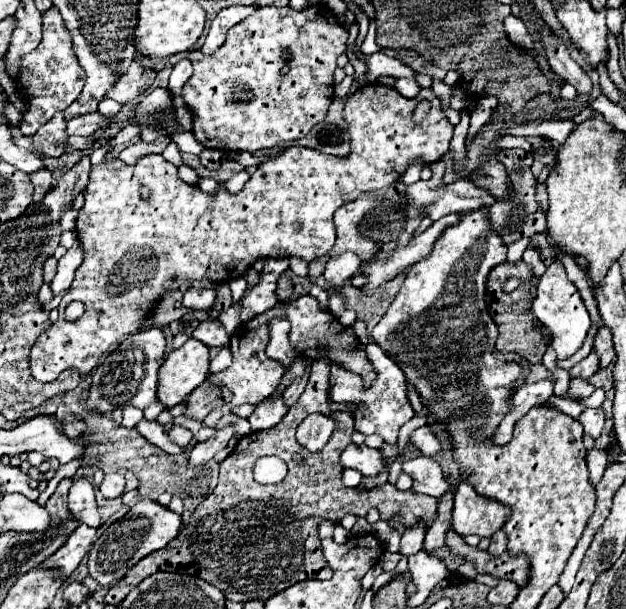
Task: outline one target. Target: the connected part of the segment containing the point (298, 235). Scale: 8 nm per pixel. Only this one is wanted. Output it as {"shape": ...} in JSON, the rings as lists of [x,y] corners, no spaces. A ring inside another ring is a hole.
{"shape":[[[381,83],[363,85],[363,87],[359,87],[359,89],[347,99],[347,103],[345,103],[345,107],[343,107],[343,119],[345,119],[347,125],[349,125],[349,137],[351,137],[351,151],[349,151],[347,157],[339,159],[339,157],[335,157],[335,155],[323,155],[323,153],[311,151],[311,149],[307,149],[307,147],[289,147],[289,149],[281,151],[279,155],[271,157],[269,161],[263,161],[261,165],[257,165],[255,173],[251,175],[251,179],[245,183],[245,187],[243,187],[239,193],[229,193],[229,191],[225,189],[225,183],[219,183],[219,187],[217,187],[215,193],[203,193],[197,185],[189,185],[189,183],[181,181],[179,175],[177,175],[177,167],[175,167],[173,163],[165,161],[161,155],[147,155],[147,157],[139,159],[137,165],[125,165],[121,159],[113,159],[111,163],[101,163],[99,167],[91,169],[91,179],[89,179],[89,187],[87,187],[87,195],[85,195],[85,205],[83,205],[83,209],[79,211],[79,217],[77,217],[77,239],[79,239],[79,243],[81,243],[81,247],[83,247],[83,253],[85,253],[85,255],[83,255],[83,263],[81,263],[79,269],[75,271],[75,279],[73,279],[71,287],[65,291],[65,295],[63,295],[63,299],[61,299],[61,303],[59,303],[59,307],[57,307],[57,309],[59,309],[59,321],[53,323],[47,331],[43,331],[41,337],[35,341],[35,345],[33,345],[33,349],[31,349],[29,361],[31,361],[31,373],[33,373],[33,377],[35,377],[37,381],[47,383],[47,381],[57,379],[59,373],[65,371],[67,367],[75,367],[75,369],[81,371],[81,373],[89,373],[89,371],[97,365],[99,357],[101,357],[113,343],[119,343],[119,341],[127,339],[127,335],[133,335],[133,333],[137,333],[137,331],[141,329],[141,325],[143,325],[143,321],[147,319],[147,315],[151,313],[151,309],[167,295],[167,291],[179,289],[183,283],[191,283],[191,281],[197,281],[197,279],[207,279],[207,281],[211,281],[211,283],[225,283],[227,279],[233,279],[233,277],[239,277],[239,275],[247,273],[247,269],[249,269],[255,261],[259,261],[259,259],[271,259],[271,257],[273,257],[273,259],[283,259],[283,257],[293,257],[293,255],[297,255],[297,257],[301,257],[301,259],[305,259],[305,261],[313,261],[313,259],[317,259],[317,257],[321,257],[321,255],[327,255],[327,251],[329,251],[329,249],[333,247],[333,243],[335,243],[333,213],[335,213],[343,203],[355,201],[355,199],[357,199],[359,195],[363,195],[363,193],[387,191],[387,189],[407,171],[407,167],[409,167],[415,159],[423,159],[425,165],[431,165],[431,163],[439,161],[439,159],[449,151],[449,141],[451,141],[451,135],[453,135],[453,125],[451,125],[451,123],[447,121],[447,117],[443,115],[443,111],[441,111],[441,101],[435,97],[435,93],[433,93],[431,89],[421,89],[417,97],[407,99],[407,97],[399,95],[397,89],[385,87],[385,85],[381,85]],[[421,99],[431,101],[431,111],[429,111],[429,115],[423,119],[423,123],[415,123],[415,121],[411,119],[411,115],[413,115],[415,105],[417,105]],[[143,187],[149,189],[149,197],[147,197],[147,199],[141,197],[141,189],[143,189]],[[71,301],[81,301],[81,303],[85,303],[85,313],[83,313],[77,321],[73,321],[73,323],[69,323],[69,321],[63,319],[63,309],[65,309]]]}

